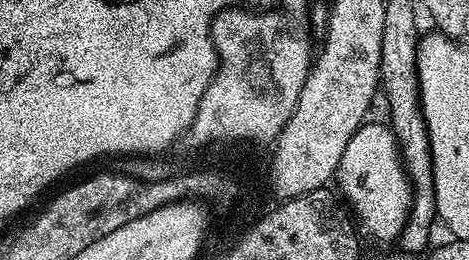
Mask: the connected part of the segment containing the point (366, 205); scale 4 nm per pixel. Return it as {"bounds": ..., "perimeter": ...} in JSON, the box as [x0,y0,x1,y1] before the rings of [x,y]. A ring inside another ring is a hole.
{"bounds":[336,123,411,242],"perimeter":[[[363,123],[352,135],[352,139],[348,139],[348,147],[344,147],[344,155],[338,164],[336,185],[342,188],[343,194],[341,193],[341,196],[345,198],[348,205],[348,200],[350,200],[351,206],[349,205],[349,208],[352,210],[353,216],[356,218],[357,224],[365,236],[367,233],[374,241],[397,242],[401,238],[402,229],[405,227],[408,214],[411,212],[411,181],[406,176],[406,170],[402,166],[402,158],[399,157],[398,144],[394,140],[394,133],[389,124],[370,124]]]}

